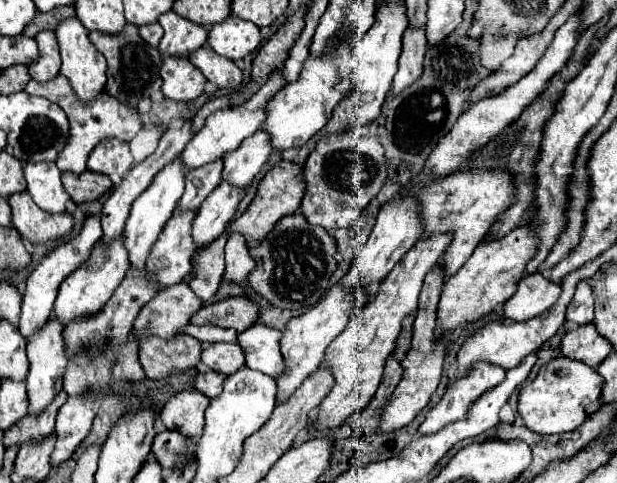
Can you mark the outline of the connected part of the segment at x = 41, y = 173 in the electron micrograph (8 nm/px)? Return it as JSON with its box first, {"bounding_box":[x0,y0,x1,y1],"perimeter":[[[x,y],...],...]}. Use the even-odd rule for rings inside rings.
{"bounding_box":[25,162,71,214],"perimeter":[[[29,162],[25,164],[25,178],[27,190],[33,202],[49,212],[49,214],[63,214],[67,212],[67,202],[71,200],[61,184],[61,172],[53,162]]]}

